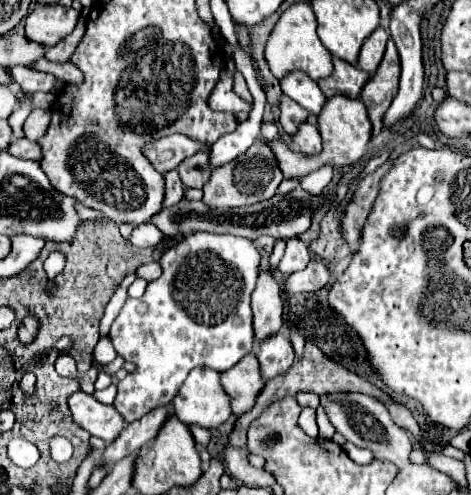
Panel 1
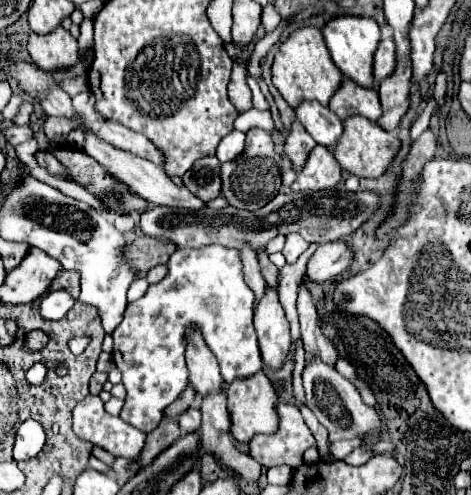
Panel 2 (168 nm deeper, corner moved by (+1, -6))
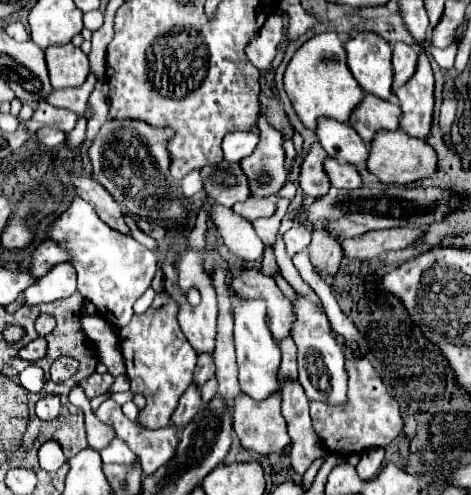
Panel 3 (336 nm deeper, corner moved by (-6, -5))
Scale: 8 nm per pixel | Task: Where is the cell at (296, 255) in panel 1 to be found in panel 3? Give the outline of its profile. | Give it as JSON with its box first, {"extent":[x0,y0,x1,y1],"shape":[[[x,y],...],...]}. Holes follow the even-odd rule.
{"extent":[283,225,311,255],"shape":[[[295,225],[283,235],[283,239],[285,239],[285,245],[287,245],[287,253],[295,255],[295,253],[307,249],[307,245],[311,241],[311,233],[303,225]]]}

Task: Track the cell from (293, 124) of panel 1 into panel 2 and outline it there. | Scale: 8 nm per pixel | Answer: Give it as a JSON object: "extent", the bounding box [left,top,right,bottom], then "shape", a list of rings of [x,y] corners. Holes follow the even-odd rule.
{"extent":[284,122,316,172],"shape":[[[292,122],[292,128],[290,128],[290,134],[284,142],[284,154],[286,158],[290,158],[292,166],[296,172],[302,170],[306,158],[308,158],[308,152],[316,146],[316,142],[312,142],[312,136],[304,130],[304,126],[300,126],[300,122]]]}

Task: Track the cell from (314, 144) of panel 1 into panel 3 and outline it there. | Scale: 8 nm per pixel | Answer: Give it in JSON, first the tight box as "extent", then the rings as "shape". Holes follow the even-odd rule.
{"extent":[325,157,363,189],"shape":[[[329,157],[325,161],[325,173],[327,173],[331,185],[337,187],[337,189],[357,189],[357,187],[363,187],[363,179],[357,173],[355,165],[339,163],[339,161]]]}

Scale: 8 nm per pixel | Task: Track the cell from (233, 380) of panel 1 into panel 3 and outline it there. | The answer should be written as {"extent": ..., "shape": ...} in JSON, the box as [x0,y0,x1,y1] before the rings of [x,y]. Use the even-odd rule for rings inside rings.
{"extent":[233,393,291,455],"shape":[[[273,393],[265,401],[253,401],[247,395],[241,395],[235,399],[233,429],[245,449],[255,451],[259,455],[271,455],[271,453],[281,453],[291,443],[287,433],[287,423],[283,421],[279,405],[281,405],[281,393]]]}

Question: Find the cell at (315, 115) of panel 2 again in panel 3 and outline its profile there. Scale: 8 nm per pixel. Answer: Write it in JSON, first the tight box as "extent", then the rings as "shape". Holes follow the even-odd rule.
{"extent":[317,119,369,165],"shape":[[[319,119],[317,139],[329,157],[337,161],[345,161],[351,165],[365,163],[369,157],[369,147],[355,133],[355,129],[347,123],[339,123],[335,119]]]}

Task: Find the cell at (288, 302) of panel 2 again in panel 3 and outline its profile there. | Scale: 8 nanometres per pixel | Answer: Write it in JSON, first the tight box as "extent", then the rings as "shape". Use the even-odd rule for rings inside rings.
{"extent":[261,248,279,275],"shape":[[[267,248],[263,253],[263,263],[261,263],[261,271],[267,273],[267,275],[273,275],[279,271],[277,263],[275,263],[275,255],[270,248]]]}

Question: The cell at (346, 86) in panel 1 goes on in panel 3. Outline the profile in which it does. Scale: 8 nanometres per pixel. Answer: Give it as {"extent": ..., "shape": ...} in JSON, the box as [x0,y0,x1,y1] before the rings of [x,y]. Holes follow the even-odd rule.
{"extent":[351,95,401,143],"shape":[[[365,95],[363,103],[351,115],[351,127],[365,143],[371,143],[377,131],[397,131],[401,107],[397,103],[379,101],[379,97]]]}

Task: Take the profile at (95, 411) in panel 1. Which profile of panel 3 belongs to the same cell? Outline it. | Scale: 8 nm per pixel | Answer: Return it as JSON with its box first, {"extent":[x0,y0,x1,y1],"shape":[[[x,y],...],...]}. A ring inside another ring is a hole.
{"extent":[95,399,179,475],"shape":[[[105,399],[99,409],[95,411],[95,417],[107,425],[111,425],[115,429],[116,437],[122,439],[129,445],[130,449],[133,449],[139,457],[141,457],[141,465],[143,465],[143,471],[145,475],[151,475],[155,473],[155,469],[159,469],[161,465],[167,465],[167,461],[171,461],[171,457],[175,455],[175,449],[179,445],[179,429],[169,425],[169,427],[163,427],[163,429],[143,429],[135,421],[129,421],[123,413],[121,413],[121,407],[113,401],[113,399]]]}

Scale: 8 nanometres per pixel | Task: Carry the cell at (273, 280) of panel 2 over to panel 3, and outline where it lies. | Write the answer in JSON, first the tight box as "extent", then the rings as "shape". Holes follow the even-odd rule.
{"extent":[253,199,289,245],"shape":[[[279,199],[277,201],[277,213],[273,217],[267,217],[267,219],[255,219],[253,221],[253,227],[257,231],[259,237],[263,237],[263,243],[265,245],[275,245],[275,235],[279,231],[279,221],[285,217],[287,213],[287,207],[289,207],[289,199]]]}

